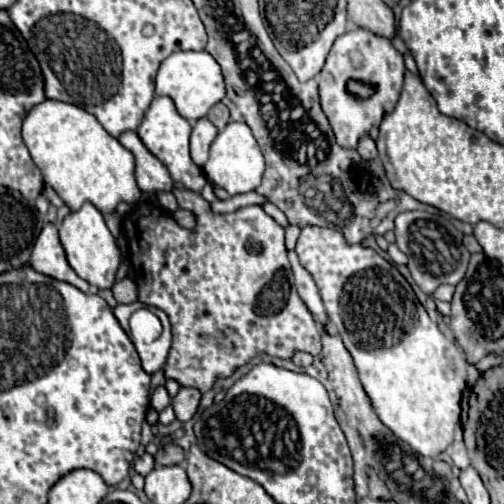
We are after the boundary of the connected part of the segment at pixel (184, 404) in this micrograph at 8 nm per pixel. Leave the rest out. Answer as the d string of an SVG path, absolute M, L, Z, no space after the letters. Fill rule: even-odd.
M180 388L180 392L172 400L172 408L174 408L176 418L180 422L188 422L196 414L196 410L200 406L200 400L202 400L200 390L196 390L196 388Z

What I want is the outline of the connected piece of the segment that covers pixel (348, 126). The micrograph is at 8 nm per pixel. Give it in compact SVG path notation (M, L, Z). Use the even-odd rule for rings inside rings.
M352 28L336 38L326 64L316 78L320 86L320 106L330 122L330 128L334 130L338 146L354 150L358 148L360 138L368 136L372 128L380 126L384 116L394 110L400 98L404 72L404 58L390 40L374 36L364 28ZM350 82L364 84L368 88L368 96L352 94L348 90Z

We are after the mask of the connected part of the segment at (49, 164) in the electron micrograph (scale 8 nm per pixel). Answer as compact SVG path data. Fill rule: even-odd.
M44 100L36 104L22 122L22 138L42 178L66 202L70 210L78 210L84 202L92 202L102 214L118 206L118 202L136 202L142 192L134 180L134 156L102 124L78 108L60 100Z

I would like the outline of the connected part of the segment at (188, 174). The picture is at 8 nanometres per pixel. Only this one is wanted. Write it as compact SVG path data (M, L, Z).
M154 96L148 112L142 118L142 124L136 130L136 134L140 136L144 146L168 168L168 172L176 184L182 184L186 190L192 190L192 192L202 192L202 188L206 184L206 176L204 176L202 168L196 166L190 158L190 150L188 150L190 132L192 132L190 122L178 114L172 98L168 98L168 96Z

